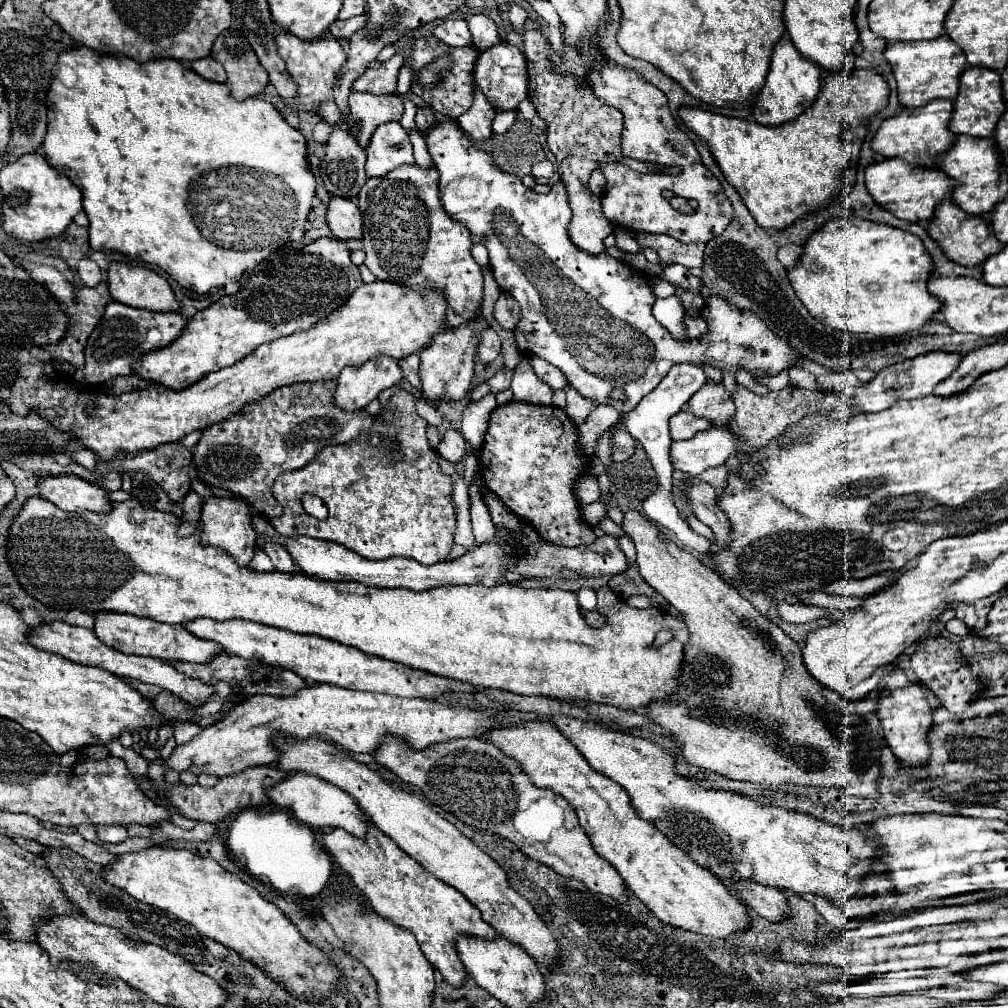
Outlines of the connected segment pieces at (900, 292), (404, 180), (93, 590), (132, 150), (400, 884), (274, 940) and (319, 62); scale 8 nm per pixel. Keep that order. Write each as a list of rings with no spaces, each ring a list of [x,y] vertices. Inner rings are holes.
[[[831,218],[809,236],[799,262],[787,270],[797,298],[817,322],[875,336],[919,330],[939,314],[941,302],[927,292],[931,274],[933,262],[917,236],[861,218]]]
[[[401,166],[401,168],[395,168],[393,172],[389,172],[387,176],[379,176],[379,178],[369,178],[365,182],[365,186],[361,188],[359,192],[359,210],[363,214],[363,252],[365,252],[365,266],[375,274],[377,280],[385,280],[385,282],[393,282],[393,284],[399,284],[399,286],[405,286],[405,288],[411,288],[415,292],[423,292],[423,290],[435,290],[435,292],[443,292],[445,296],[445,302],[447,302],[447,312],[445,312],[445,328],[457,328],[461,326],[461,322],[471,322],[477,314],[479,314],[479,308],[481,308],[481,300],[483,300],[483,274],[481,274],[481,266],[473,260],[471,256],[471,236],[469,236],[469,230],[459,224],[459,222],[453,222],[443,206],[441,206],[441,200],[439,200],[439,172],[435,168],[419,168],[419,166]]]
[[[29,498],[23,504],[23,508],[21,508],[19,516],[15,518],[15,522],[11,526],[11,532],[9,532],[9,560],[11,560],[13,572],[19,578],[19,584],[33,598],[37,598],[39,602],[45,602],[47,606],[57,608],[57,610],[83,610],[83,612],[91,612],[91,614],[97,614],[101,610],[109,610],[109,612],[147,616],[147,618],[153,618],[157,622],[167,622],[167,624],[185,624],[185,622],[195,620],[195,618],[211,618],[211,620],[241,618],[241,620],[251,620],[251,622],[267,624],[267,626],[299,632],[299,634],[319,634],[323,638],[329,638],[329,640],[335,640],[335,642],[359,648],[361,652],[377,654],[379,658],[385,658],[385,660],[393,660],[393,662],[399,662],[399,664],[423,670],[423,672],[431,672],[431,674],[437,674],[437,676],[453,678],[453,680],[459,680],[459,682],[469,682],[475,688],[495,688],[495,690],[505,690],[505,692],[513,692],[513,694],[521,694],[521,696],[547,696],[547,698],[559,698],[559,700],[599,702],[599,704],[609,704],[609,706],[617,706],[617,708],[623,708],[623,710],[647,708],[651,702],[667,698],[667,694],[671,694],[679,686],[683,648],[685,648],[685,642],[689,642],[689,630],[687,630],[683,618],[677,618],[677,616],[669,614],[667,610],[653,608],[653,606],[637,610],[637,608],[625,604],[609,587],[603,587],[596,591],[598,602],[595,608],[597,612],[601,612],[605,616],[607,622],[601,628],[591,628],[591,626],[587,626],[587,622],[581,616],[581,606],[577,602],[577,594],[575,592],[565,592],[565,590],[525,590],[523,586],[515,586],[515,584],[501,584],[501,586],[495,586],[495,588],[487,588],[487,586],[481,586],[481,584],[475,584],[475,586],[441,586],[441,588],[433,588],[433,590],[425,590],[425,592],[411,592],[411,590],[401,590],[401,588],[397,588],[397,590],[395,588],[369,588],[369,586],[363,586],[363,584],[357,584],[357,582],[327,582],[327,580],[311,578],[307,574],[279,574],[275,570],[273,572],[253,572],[249,568],[239,568],[237,562],[233,558],[229,558],[229,554],[225,550],[213,548],[213,546],[207,546],[207,548],[201,546],[199,544],[199,534],[201,534],[199,528],[197,528],[195,534],[191,534],[187,538],[179,538],[177,536],[179,522],[181,520],[177,516],[173,516],[173,514],[165,514],[165,512],[159,512],[159,510],[145,510],[137,500],[113,502],[111,512],[107,512],[107,514],[95,514],[95,512],[71,514],[71,512],[59,510],[49,500]],[[39,576],[43,580],[47,580],[47,582],[41,584]],[[663,628],[671,628],[675,632],[675,638],[671,642],[655,648],[653,646],[655,634],[659,630],[663,630]]]
[[[69,48],[69,50],[63,50],[57,58],[53,70],[53,86],[49,86],[49,114],[47,114],[47,134],[45,134],[45,142],[43,142],[43,148],[45,148],[45,158],[47,162],[63,172],[65,176],[71,178],[71,182],[81,188],[83,192],[83,210],[89,218],[89,244],[93,250],[113,250],[113,252],[121,252],[129,258],[141,258],[143,262],[147,264],[153,264],[153,266],[159,266],[161,270],[165,270],[175,282],[179,282],[183,288],[187,290],[193,290],[197,294],[205,294],[209,292],[213,286],[225,286],[227,282],[237,282],[241,280],[241,276],[247,272],[247,270],[253,270],[261,260],[265,260],[275,248],[283,246],[285,242],[291,242],[291,240],[303,240],[303,224],[307,220],[307,214],[311,212],[311,202],[315,198],[315,178],[313,174],[309,172],[309,166],[307,166],[307,144],[305,144],[305,138],[299,130],[291,128],[283,118],[281,114],[275,110],[273,104],[261,100],[261,98],[247,98],[243,102],[237,102],[231,98],[231,92],[229,92],[229,86],[227,84],[215,84],[215,82],[209,82],[205,78],[201,78],[199,74],[195,74],[193,70],[185,68],[183,64],[179,64],[177,60],[169,60],[169,58],[159,58],[159,60],[153,60],[153,62],[137,62],[133,58],[127,58],[123,54],[117,54],[117,56],[107,56],[107,54],[101,54],[101,52],[95,52],[95,50],[89,50],[89,48]]]
[[[369,826],[365,840],[355,838],[341,828],[335,828],[333,832],[323,834],[323,842],[335,862],[349,872],[355,886],[371,902],[373,910],[381,918],[391,920],[395,926],[413,932],[425,958],[433,964],[433,968],[437,968],[451,986],[461,988],[465,984],[467,970],[463,962],[459,962],[459,954],[455,948],[457,938],[497,938],[497,932],[485,920],[481,920],[479,910],[465,896],[461,896],[459,890],[425,872],[425,868],[409,858],[389,836],[385,836],[375,826]]]
[[[157,846],[117,856],[111,866],[105,866],[103,876],[139,902],[175,914],[195,926],[205,938],[237,952],[243,960],[261,968],[275,984],[301,1000],[317,1002],[331,996],[337,988],[341,972],[335,964],[317,946],[309,944],[273,902],[265,900],[237,874],[223,870],[213,858],[201,858],[189,850]]]
[[[281,32],[277,36],[277,48],[279,48],[279,54],[283,56],[283,60],[287,64],[291,78],[299,84],[297,98],[285,100],[285,104],[289,104],[293,110],[315,112],[321,102],[333,100],[333,80],[335,80],[337,70],[345,64],[345,52],[335,38],[329,38],[329,40],[321,38],[315,42],[305,42],[301,38],[295,38],[289,32]]]

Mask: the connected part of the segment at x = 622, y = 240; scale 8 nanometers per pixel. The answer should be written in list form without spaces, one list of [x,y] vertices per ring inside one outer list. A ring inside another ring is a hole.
[[[617,232],[615,236],[617,236],[617,248],[621,248],[623,252],[629,252],[629,254],[637,254],[637,252],[641,252],[637,240],[631,238],[629,234],[625,234],[625,232]]]

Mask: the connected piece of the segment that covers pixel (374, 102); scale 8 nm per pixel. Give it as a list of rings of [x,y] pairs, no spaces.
[[[351,92],[349,94],[349,122],[348,132],[357,136],[357,144],[365,148],[379,124],[399,120],[403,114],[403,102],[395,94],[375,96],[369,92]]]

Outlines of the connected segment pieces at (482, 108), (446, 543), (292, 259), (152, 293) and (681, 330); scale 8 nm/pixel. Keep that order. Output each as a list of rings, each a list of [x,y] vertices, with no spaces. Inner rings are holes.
[[[475,90],[473,106],[463,116],[457,118],[457,124],[475,142],[489,140],[489,136],[491,136],[491,122],[495,118],[495,114],[497,114],[495,108],[487,102],[487,98],[481,94],[481,90]]]
[[[393,386],[389,390],[383,390],[377,400],[381,402],[381,410],[389,410],[393,414],[391,422],[381,422],[375,418],[373,428],[363,432],[357,440],[351,440],[347,444],[337,444],[337,446],[327,446],[317,452],[313,462],[309,462],[305,468],[285,472],[277,476],[277,480],[271,486],[271,494],[275,500],[283,506],[283,514],[279,518],[271,520],[271,526],[281,534],[281,536],[293,536],[293,534],[303,534],[319,540],[331,540],[337,544],[343,544],[349,550],[355,550],[359,556],[367,560],[385,560],[391,556],[403,556],[403,558],[413,558],[425,566],[441,562],[449,556],[451,546],[453,546],[453,534],[455,534],[455,506],[453,506],[453,480],[451,476],[443,474],[437,464],[437,452],[429,446],[427,440],[427,422],[417,414],[415,402],[417,398],[399,388]],[[371,434],[381,434],[381,442],[377,446],[369,444]],[[397,444],[397,452],[401,460],[393,460],[391,452],[387,446]],[[309,492],[319,496],[327,508],[329,516],[327,520],[317,520],[309,516],[303,506],[301,506],[301,496]]]
[[[319,238],[311,244],[305,244],[303,248],[283,248],[277,254],[271,254],[265,262],[257,266],[257,270],[241,284],[239,292],[233,296],[223,296],[219,302],[211,304],[205,310],[199,310],[185,328],[185,334],[177,342],[171,342],[169,346],[161,350],[153,350],[153,354],[145,354],[145,358],[139,358],[133,362],[133,374],[147,380],[161,384],[171,390],[183,390],[201,376],[207,376],[215,370],[233,366],[235,362],[243,360],[249,352],[253,352],[259,344],[265,344],[269,340],[277,340],[301,330],[309,330],[319,320],[327,318],[331,312],[335,312],[339,306],[345,304],[349,294],[363,284],[359,276],[359,268],[351,262],[347,246],[337,238]]]
[[[113,262],[109,266],[107,282],[111,298],[121,304],[153,312],[179,310],[179,302],[175,300],[169,282],[149,268]]]
[[[677,296],[657,298],[653,304],[653,316],[673,334],[677,340],[685,340],[685,326],[683,326],[683,304]]]

